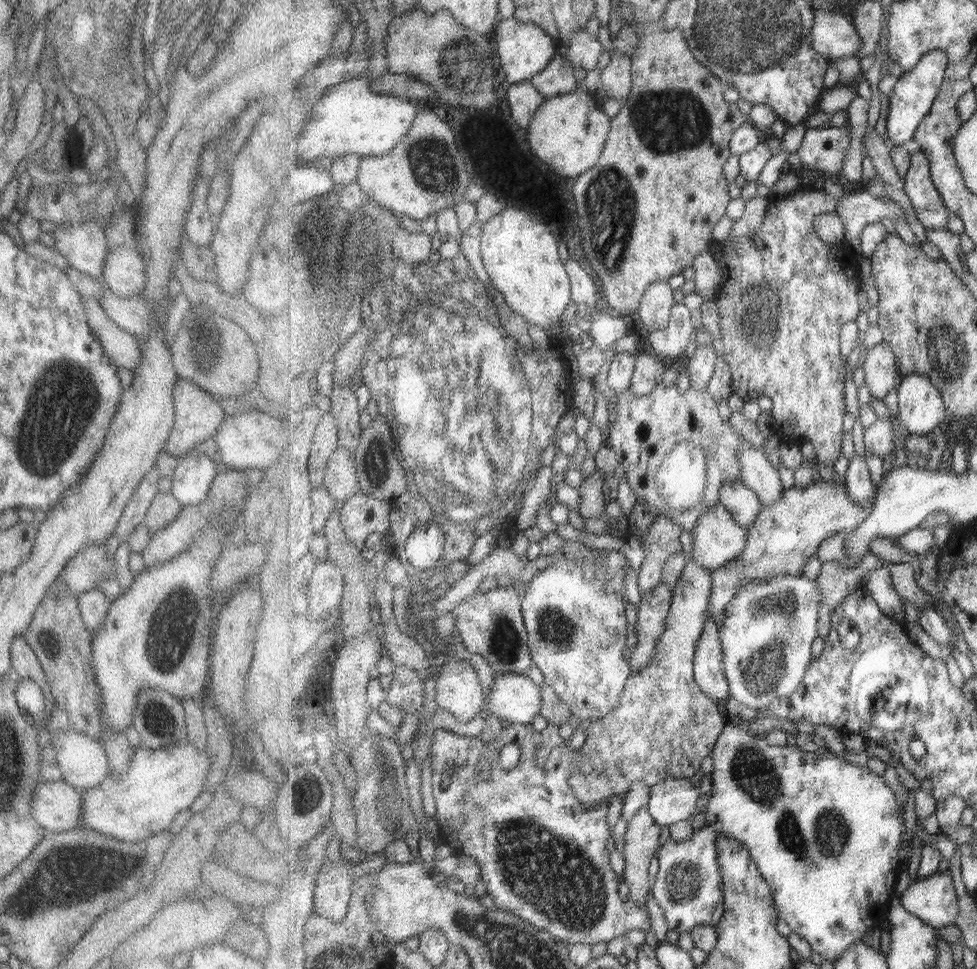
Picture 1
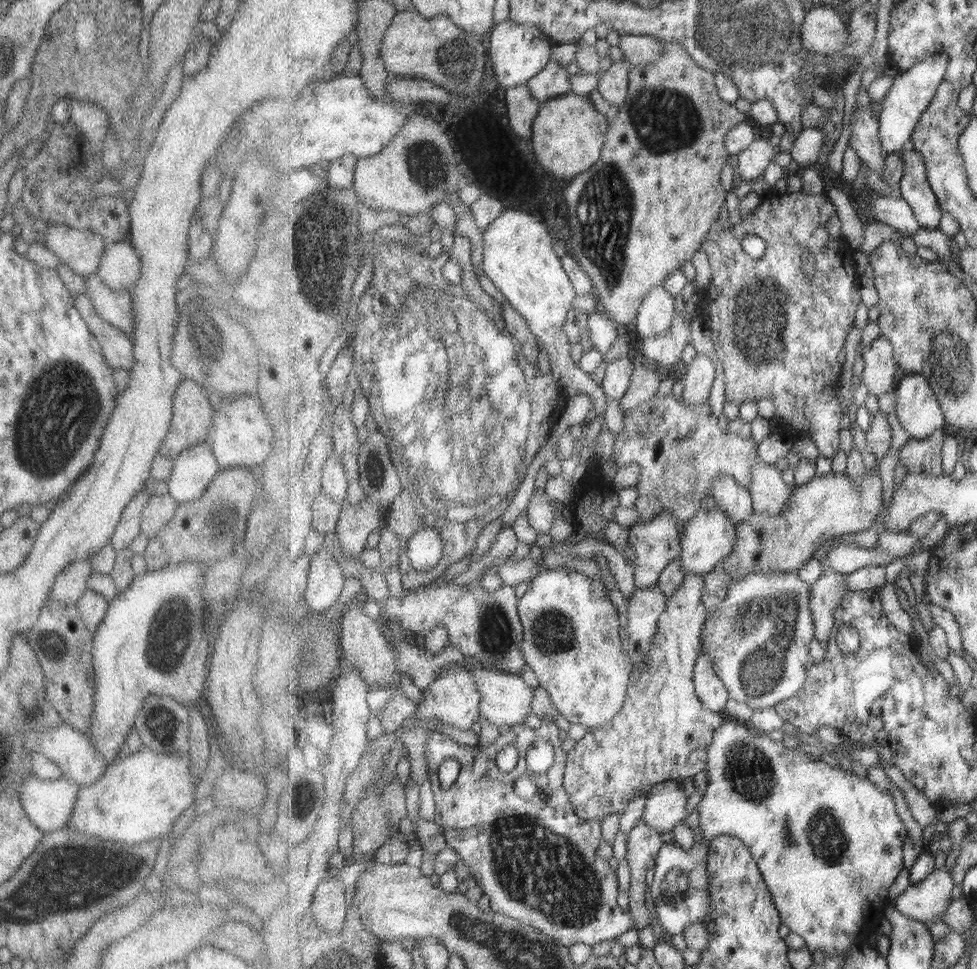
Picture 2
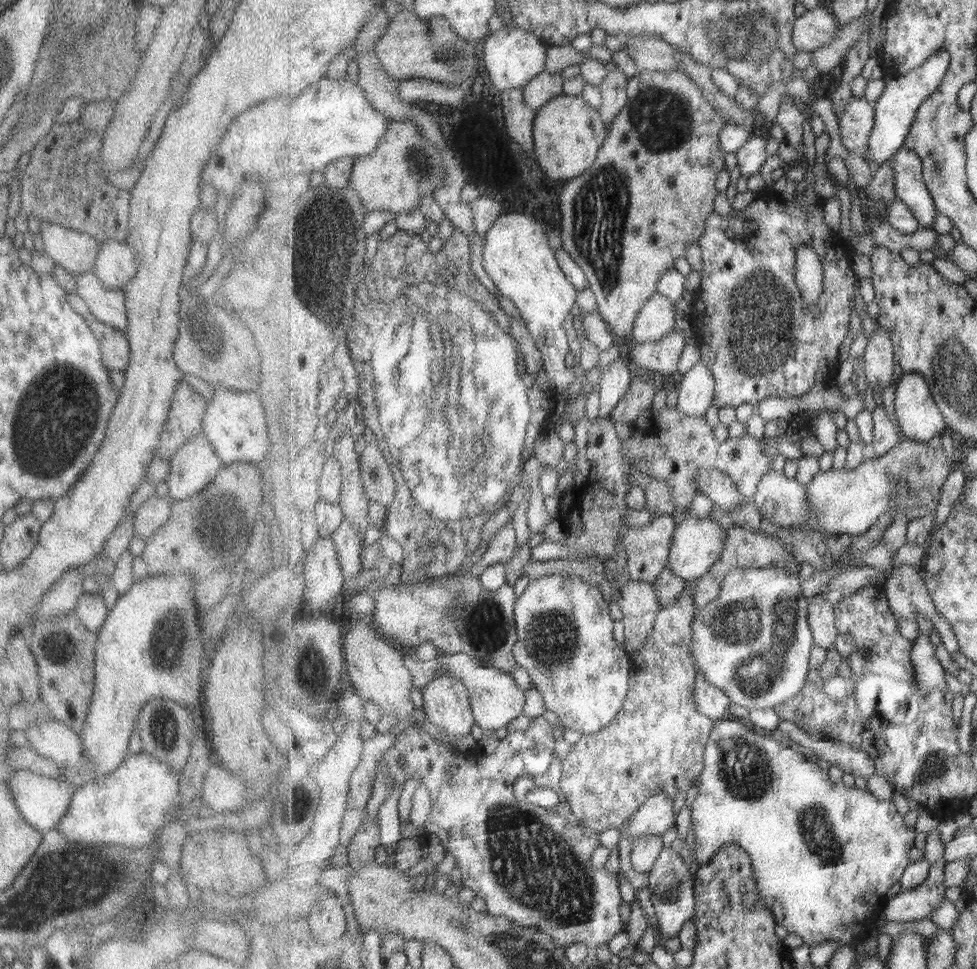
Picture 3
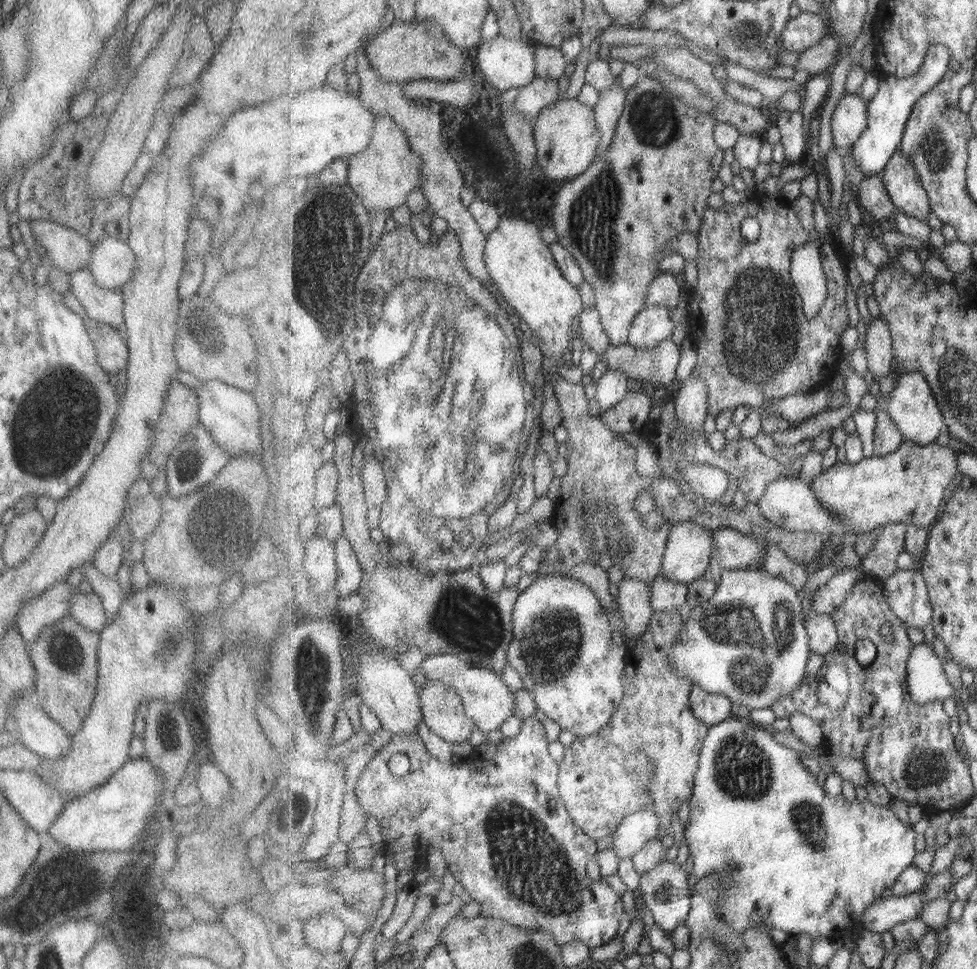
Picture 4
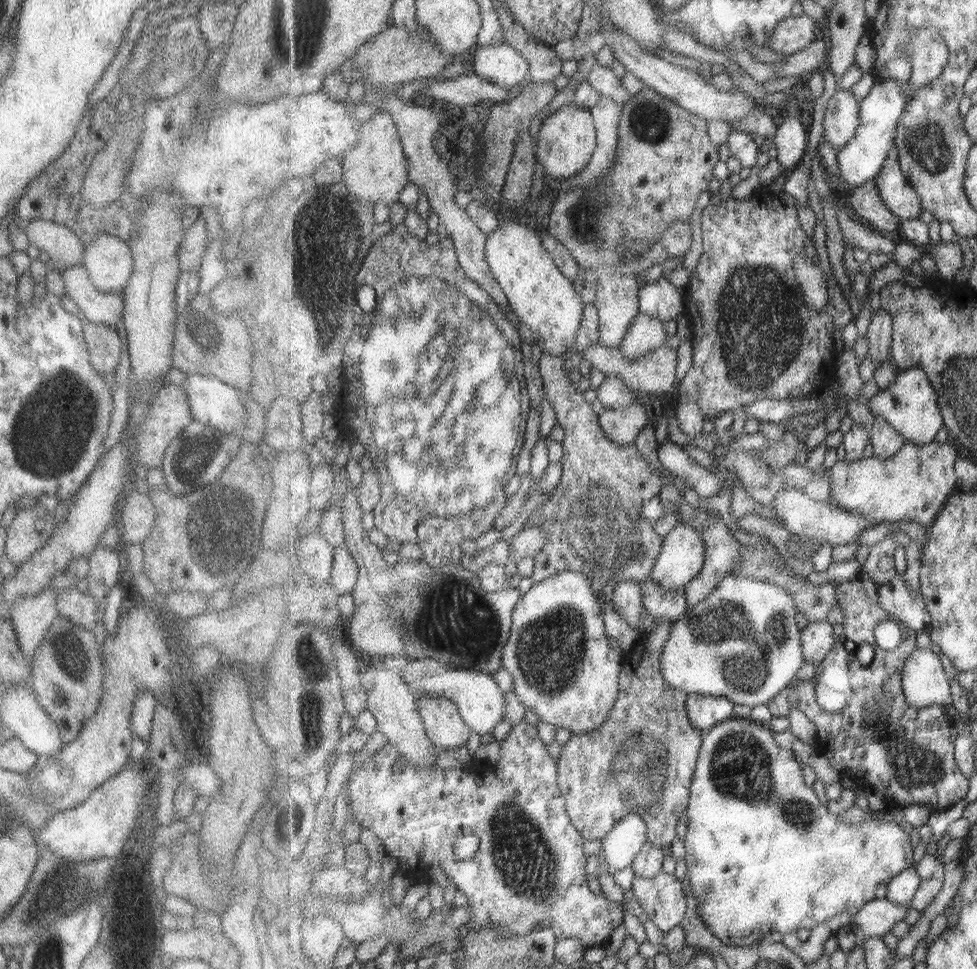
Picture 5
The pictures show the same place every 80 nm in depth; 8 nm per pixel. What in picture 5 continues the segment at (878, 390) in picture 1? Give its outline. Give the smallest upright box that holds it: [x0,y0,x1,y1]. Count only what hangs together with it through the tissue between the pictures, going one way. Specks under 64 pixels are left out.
[866,308,894,366]

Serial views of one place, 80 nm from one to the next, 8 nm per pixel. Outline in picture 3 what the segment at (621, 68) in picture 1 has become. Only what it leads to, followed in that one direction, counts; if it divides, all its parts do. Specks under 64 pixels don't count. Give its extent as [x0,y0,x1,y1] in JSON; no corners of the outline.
[598,68,628,129]

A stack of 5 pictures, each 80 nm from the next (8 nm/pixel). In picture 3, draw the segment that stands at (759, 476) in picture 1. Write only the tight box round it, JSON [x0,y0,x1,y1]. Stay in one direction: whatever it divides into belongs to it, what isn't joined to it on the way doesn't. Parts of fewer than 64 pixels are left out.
[753,468,812,529]

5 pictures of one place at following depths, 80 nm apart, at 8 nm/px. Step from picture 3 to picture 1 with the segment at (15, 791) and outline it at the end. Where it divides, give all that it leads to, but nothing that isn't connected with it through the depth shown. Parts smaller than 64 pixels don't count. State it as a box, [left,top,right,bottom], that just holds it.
[29,780,82,833]

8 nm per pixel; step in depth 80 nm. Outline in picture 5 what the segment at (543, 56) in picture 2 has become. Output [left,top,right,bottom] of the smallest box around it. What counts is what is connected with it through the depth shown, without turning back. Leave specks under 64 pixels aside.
[472,42,529,89]

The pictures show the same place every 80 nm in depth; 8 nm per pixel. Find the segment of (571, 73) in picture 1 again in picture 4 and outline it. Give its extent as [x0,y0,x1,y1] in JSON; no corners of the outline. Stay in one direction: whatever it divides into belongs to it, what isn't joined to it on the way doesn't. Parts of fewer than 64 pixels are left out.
[515,78,559,120]

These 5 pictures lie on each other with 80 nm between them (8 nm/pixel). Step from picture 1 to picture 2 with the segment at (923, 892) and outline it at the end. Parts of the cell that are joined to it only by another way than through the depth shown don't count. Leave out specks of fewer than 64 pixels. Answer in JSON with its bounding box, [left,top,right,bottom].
[893,867,955,924]

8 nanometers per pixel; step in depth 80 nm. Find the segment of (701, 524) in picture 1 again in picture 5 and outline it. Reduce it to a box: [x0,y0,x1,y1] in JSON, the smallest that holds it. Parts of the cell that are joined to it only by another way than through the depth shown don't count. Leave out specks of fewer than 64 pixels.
[652,522,706,590]

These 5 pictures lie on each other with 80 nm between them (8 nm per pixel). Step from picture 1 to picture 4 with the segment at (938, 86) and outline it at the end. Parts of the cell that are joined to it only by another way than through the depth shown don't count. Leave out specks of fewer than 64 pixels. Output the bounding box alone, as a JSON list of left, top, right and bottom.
[849,43,951,178]

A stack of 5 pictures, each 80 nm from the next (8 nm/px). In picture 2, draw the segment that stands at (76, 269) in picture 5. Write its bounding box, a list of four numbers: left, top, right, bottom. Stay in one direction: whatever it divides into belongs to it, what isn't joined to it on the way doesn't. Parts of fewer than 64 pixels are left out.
[82,273,133,334]

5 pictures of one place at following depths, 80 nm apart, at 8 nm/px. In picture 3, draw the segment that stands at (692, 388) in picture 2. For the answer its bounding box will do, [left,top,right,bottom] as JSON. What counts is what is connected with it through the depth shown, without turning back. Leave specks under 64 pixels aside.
[677,359,715,416]

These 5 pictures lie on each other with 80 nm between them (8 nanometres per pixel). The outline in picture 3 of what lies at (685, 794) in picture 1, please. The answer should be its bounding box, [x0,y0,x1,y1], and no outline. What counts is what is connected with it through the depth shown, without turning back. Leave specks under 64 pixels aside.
[626,794,675,846]

